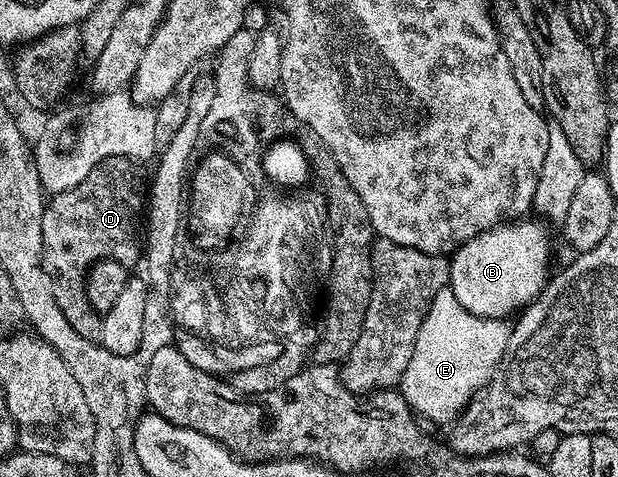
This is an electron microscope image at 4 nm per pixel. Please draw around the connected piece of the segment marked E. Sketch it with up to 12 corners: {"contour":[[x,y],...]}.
{"contour":[[438,291],[398,391],[455,422],[491,381],[507,320]]}

